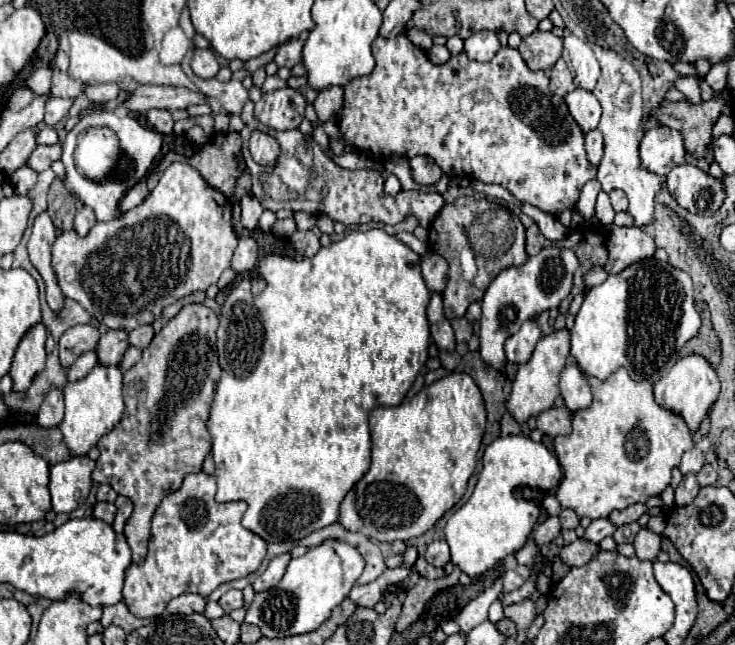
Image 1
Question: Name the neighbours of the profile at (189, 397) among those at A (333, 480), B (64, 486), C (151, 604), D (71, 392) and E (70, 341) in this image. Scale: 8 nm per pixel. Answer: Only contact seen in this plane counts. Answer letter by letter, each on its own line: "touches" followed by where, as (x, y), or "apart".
A: touches (210, 407)
B: touches (92, 471)
C: touches (155, 510)
D: touches (123, 412)
E: apart

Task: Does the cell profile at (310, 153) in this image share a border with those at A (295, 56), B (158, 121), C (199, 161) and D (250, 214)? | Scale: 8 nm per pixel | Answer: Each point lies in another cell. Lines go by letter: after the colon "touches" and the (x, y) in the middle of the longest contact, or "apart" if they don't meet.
A: apart
B: apart
C: touches (241, 143)
D: touches (259, 201)

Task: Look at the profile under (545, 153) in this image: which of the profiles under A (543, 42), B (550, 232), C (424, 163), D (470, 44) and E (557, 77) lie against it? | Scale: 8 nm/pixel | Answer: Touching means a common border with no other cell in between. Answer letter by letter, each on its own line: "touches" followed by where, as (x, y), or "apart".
A: touches (527, 64)
B: touches (539, 209)
C: touches (431, 159)
D: touches (480, 61)
E: touches (549, 87)

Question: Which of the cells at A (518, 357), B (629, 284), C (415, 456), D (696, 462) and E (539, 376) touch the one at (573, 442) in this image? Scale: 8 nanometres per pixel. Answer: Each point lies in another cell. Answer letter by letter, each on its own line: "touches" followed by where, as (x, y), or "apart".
A: apart
B: touches (627, 373)
C: apart
D: touches (687, 450)
E: apart

